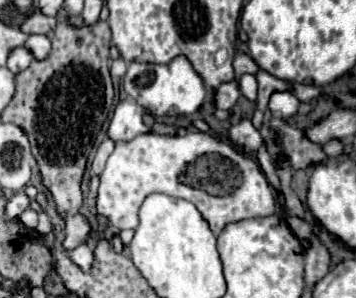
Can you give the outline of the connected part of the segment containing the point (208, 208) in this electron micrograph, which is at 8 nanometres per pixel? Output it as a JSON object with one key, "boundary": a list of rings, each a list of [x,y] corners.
{"boundary":[[[198,130],[189,131],[184,137],[144,133],[144,135],[134,137],[134,141],[116,145],[106,161],[106,169],[100,175],[96,209],[100,215],[108,217],[114,227],[136,229],[138,209],[140,209],[142,201],[152,193],[166,193],[170,197],[180,197],[180,199],[194,203],[214,235],[222,233],[224,225],[230,221],[274,215],[274,195],[272,195],[272,189],[270,189],[262,169],[258,167],[258,163],[254,163],[252,159],[238,153],[230,143]]]}

